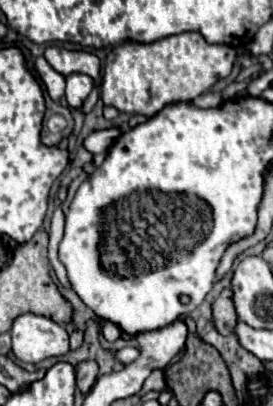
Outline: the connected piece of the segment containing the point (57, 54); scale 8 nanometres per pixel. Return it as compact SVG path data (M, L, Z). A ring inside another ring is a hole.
M48 46L44 52L46 60L50 62L50 66L68 76L74 72L82 72L88 74L94 81L100 78L100 60L96 54L86 52L86 50L66 50L60 46Z

